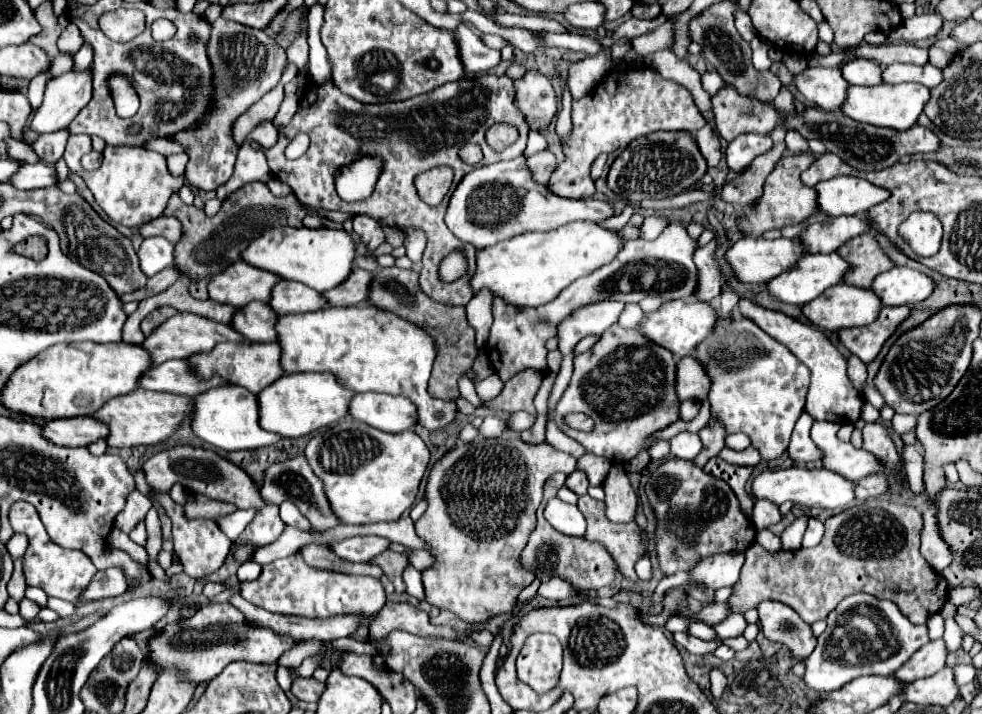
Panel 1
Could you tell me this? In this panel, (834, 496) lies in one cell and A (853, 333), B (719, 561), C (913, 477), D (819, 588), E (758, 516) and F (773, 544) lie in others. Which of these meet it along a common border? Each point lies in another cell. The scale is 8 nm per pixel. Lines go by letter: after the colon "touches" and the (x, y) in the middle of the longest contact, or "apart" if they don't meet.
A: apart
B: apart
C: apart
D: touches (844, 508)
E: touches (768, 501)
F: apart

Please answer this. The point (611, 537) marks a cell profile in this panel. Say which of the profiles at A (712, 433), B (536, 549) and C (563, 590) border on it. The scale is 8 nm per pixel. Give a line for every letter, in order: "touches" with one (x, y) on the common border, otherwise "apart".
A: apart
B: touches (604, 549)
C: apart

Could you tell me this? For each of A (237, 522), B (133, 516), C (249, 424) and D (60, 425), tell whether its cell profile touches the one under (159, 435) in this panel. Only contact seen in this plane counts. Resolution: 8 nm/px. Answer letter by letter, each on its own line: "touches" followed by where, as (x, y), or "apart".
A: apart
B: apart
C: touches (191, 408)
D: touches (101, 422)

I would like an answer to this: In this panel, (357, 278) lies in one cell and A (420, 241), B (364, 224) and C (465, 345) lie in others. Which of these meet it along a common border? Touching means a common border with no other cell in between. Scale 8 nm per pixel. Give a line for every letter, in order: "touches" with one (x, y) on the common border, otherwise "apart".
A: apart
B: apart
C: touches (367, 289)

